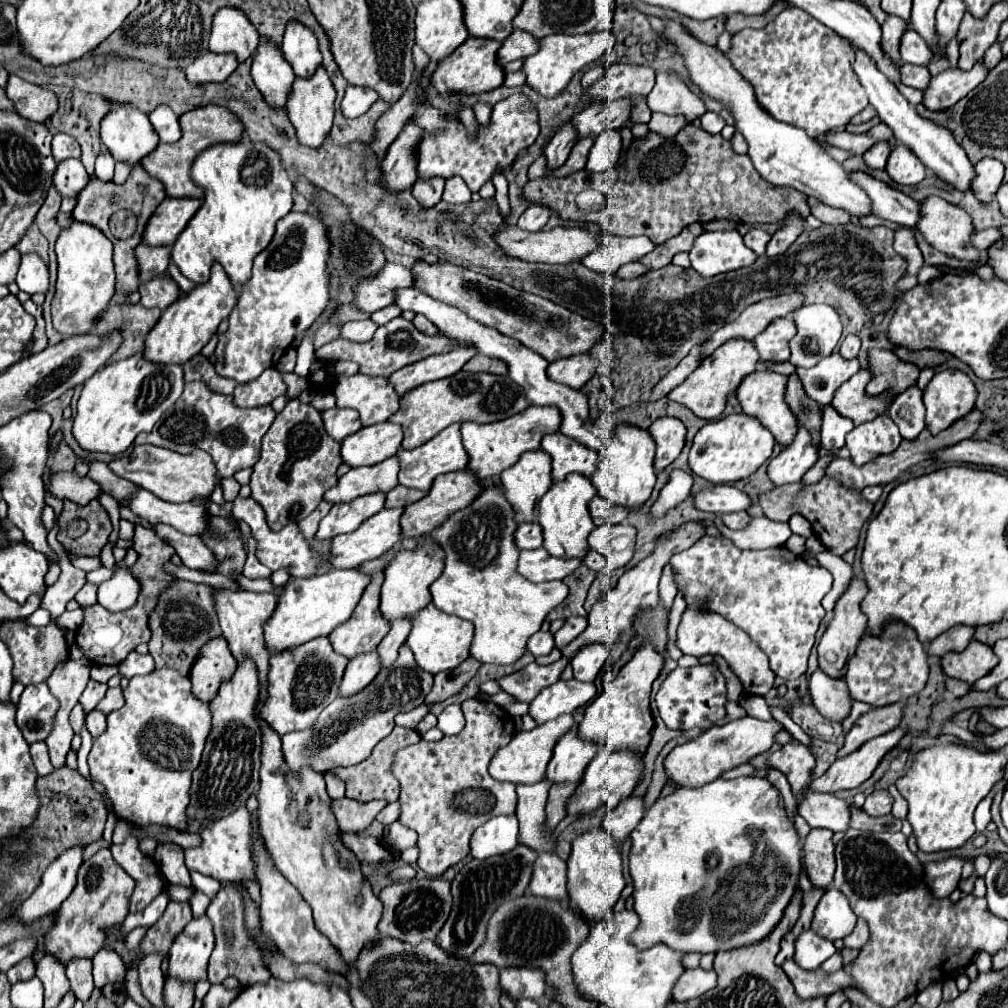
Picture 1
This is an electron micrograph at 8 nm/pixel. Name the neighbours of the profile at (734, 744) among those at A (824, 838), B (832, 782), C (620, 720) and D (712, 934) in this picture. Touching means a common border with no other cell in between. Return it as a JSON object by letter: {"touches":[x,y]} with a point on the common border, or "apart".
{"A":"apart","B":"apart","C":"apart","D":{"touches":[700,785]}}

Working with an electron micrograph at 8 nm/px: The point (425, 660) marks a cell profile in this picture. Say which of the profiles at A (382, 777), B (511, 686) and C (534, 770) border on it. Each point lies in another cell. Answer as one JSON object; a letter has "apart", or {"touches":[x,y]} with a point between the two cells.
{"A":"apart","B":"apart","C":"apart"}

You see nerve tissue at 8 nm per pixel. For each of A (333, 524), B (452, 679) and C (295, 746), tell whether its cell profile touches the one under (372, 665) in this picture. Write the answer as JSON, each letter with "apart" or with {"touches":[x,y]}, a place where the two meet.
{"A":"apart","B":"apart","C":{"touches":[364,687]}}

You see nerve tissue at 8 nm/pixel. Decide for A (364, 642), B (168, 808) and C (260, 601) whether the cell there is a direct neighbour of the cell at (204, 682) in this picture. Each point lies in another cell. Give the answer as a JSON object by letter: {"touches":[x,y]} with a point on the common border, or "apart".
{"A":"apart","B":{"touches":[194,693]},"C":{"touches":[229,648]}}

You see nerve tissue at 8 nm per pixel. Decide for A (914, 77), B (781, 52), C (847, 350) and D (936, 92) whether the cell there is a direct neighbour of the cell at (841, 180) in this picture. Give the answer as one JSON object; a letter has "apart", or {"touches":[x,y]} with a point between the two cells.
{"A":"apart","B":{"touches":[759,103]},"C":"apart","D":"apart"}

